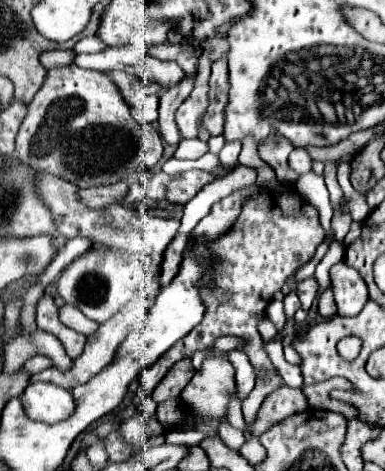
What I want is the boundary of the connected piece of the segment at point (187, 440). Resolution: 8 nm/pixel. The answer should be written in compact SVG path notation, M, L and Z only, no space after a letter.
M171 431L166 436L166 443L173 445L198 445L207 435L200 431L178 432Z

